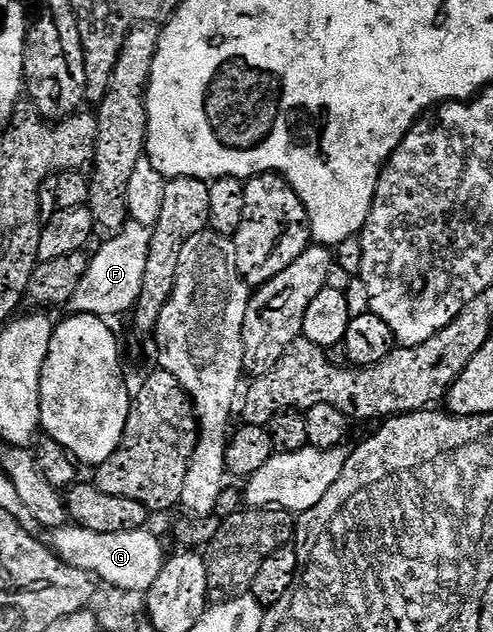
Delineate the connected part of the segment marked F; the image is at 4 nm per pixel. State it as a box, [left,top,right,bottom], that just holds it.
[68,225,150,318]

